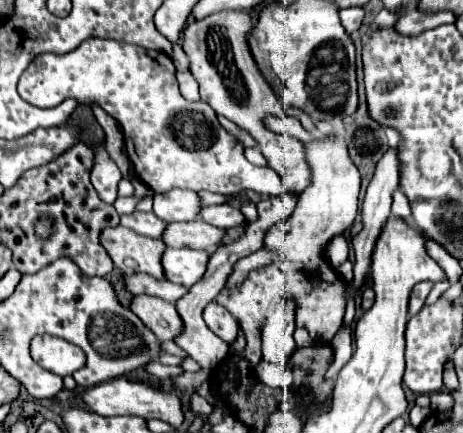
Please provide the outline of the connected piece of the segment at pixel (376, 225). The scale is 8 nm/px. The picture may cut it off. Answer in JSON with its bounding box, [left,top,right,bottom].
[352,148,400,296]

